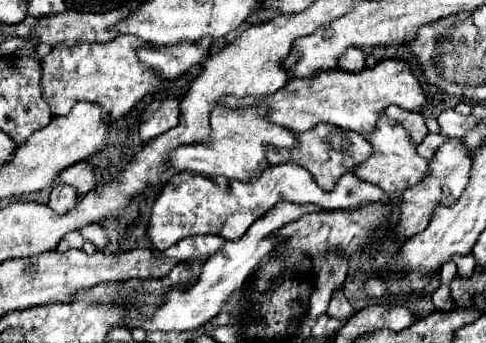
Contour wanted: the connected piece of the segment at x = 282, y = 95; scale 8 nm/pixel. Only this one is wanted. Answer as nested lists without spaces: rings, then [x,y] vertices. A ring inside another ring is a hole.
[[[383,60],[373,68],[365,68],[357,74],[353,72],[321,72],[317,78],[299,78],[289,80],[279,92],[265,98],[225,98],[225,106],[229,108],[245,108],[265,104],[271,108],[269,120],[279,126],[291,128],[293,132],[307,132],[315,124],[327,122],[345,130],[355,130],[359,134],[371,134],[377,126],[377,120],[385,112],[387,106],[397,104],[409,112],[421,112],[427,104],[427,92],[423,90],[419,78],[411,70],[407,60]]]

